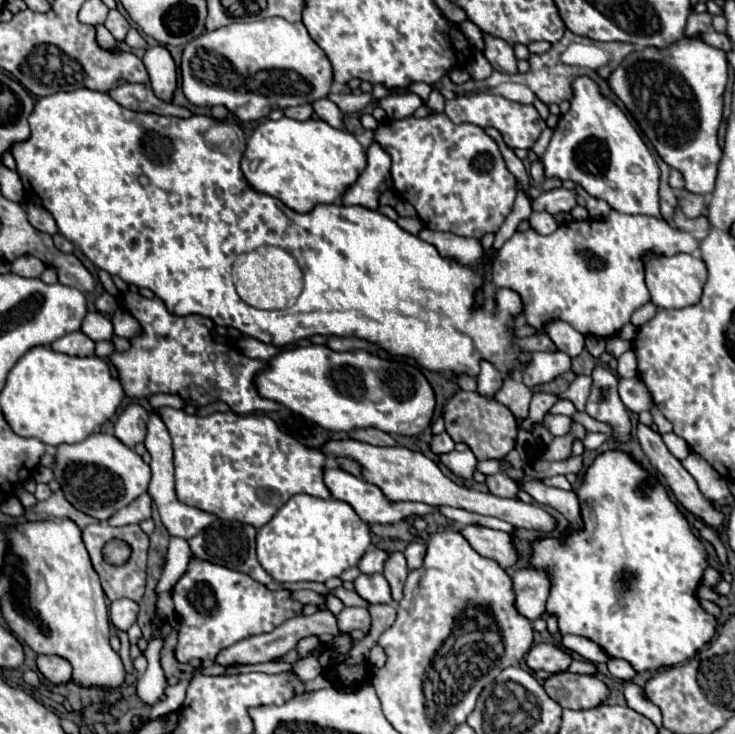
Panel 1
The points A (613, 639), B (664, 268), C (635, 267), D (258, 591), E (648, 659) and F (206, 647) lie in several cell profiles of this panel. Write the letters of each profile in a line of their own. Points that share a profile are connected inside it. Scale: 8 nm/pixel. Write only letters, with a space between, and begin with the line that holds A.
A E
B
C
D F

